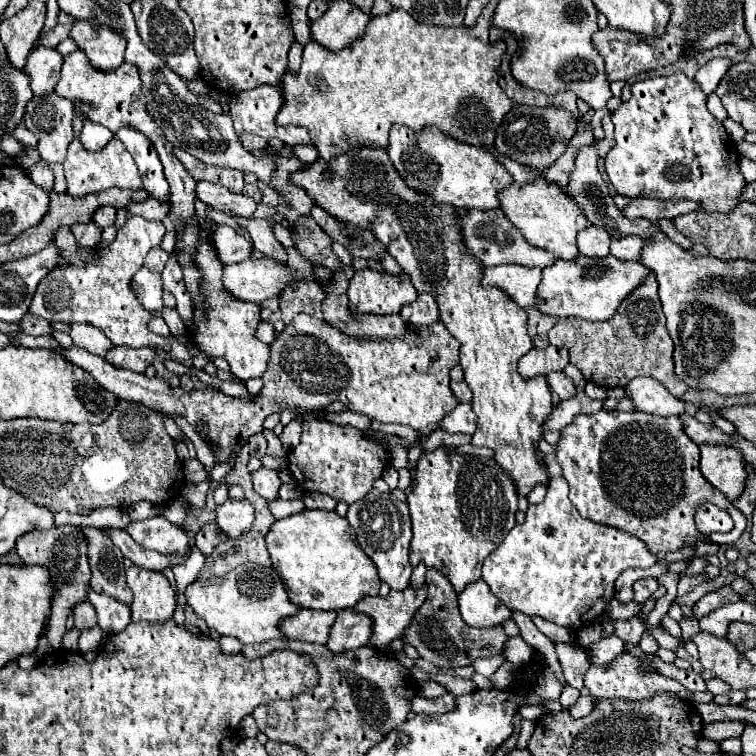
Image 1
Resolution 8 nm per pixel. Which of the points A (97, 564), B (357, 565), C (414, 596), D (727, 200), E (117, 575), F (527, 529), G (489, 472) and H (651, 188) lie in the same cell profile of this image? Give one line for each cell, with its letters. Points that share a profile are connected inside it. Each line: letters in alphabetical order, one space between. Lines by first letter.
A E
B
C
D H
F
G

